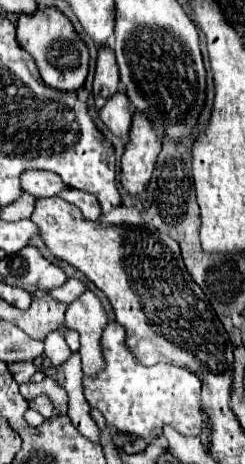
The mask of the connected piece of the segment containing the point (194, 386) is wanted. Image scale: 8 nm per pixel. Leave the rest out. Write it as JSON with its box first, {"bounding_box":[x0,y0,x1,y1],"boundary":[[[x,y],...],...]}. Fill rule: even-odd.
{"bounding_box":[84,321,202,439],"boundary":[[[110,321],[106,325],[100,343],[102,343],[104,359],[106,359],[106,369],[100,373],[100,377],[84,381],[84,395],[86,395],[86,401],[90,403],[90,407],[98,409],[104,415],[108,425],[114,425],[122,433],[140,437],[140,439],[146,439],[148,435],[152,435],[154,429],[158,429],[158,435],[162,435],[162,425],[172,425],[182,435],[200,435],[200,427],[202,427],[200,379],[194,373],[190,373],[184,367],[168,365],[168,363],[158,363],[152,367],[140,365],[134,359],[134,355],[128,351],[128,347],[124,343],[124,329],[116,321]]]}

